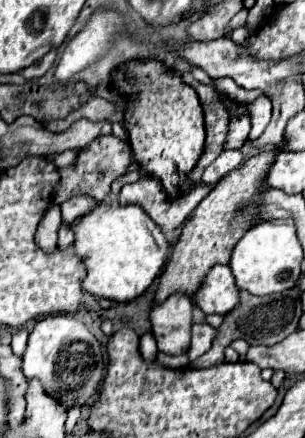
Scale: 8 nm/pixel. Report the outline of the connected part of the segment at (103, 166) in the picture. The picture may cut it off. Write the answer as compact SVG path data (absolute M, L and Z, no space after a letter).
M104 136L96 138L88 148L82 148L78 154L78 160L70 168L60 168L60 184L54 192L54 202L62 204L66 198L76 194L90 194L96 202L108 200L110 184L124 176L132 168L132 152L128 150L128 140L120 140L116 136Z

